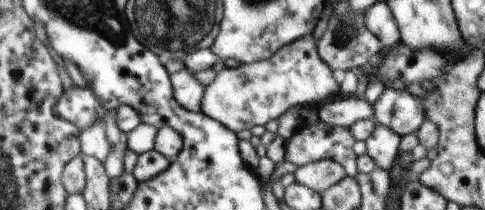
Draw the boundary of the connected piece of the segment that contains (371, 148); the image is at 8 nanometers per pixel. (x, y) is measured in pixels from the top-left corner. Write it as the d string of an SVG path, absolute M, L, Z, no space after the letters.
M377 123L372 135L365 142L366 155L372 158L376 167L390 171L399 154L401 137L390 128Z

